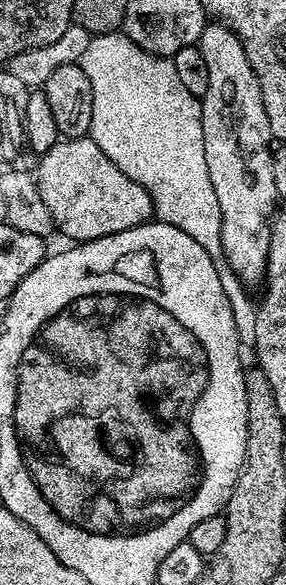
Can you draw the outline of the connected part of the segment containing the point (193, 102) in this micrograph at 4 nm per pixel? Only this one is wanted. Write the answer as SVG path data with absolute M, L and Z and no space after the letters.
M121 31L92 36L79 63L91 79L93 92L88 136L127 179L151 195L156 220L187 231L211 255L235 318L237 338L242 346L252 347L259 305L249 298L246 282L234 273L223 251L223 215L203 155L201 98L183 87L173 60L143 51Z

